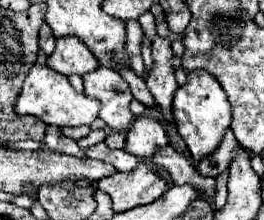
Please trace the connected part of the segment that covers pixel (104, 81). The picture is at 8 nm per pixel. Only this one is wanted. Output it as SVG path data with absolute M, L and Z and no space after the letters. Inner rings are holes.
M98 67L96 71L84 75L84 93L100 101L100 119L110 129L122 133L130 129L130 125L134 123L134 115L130 111L132 93L118 71Z

